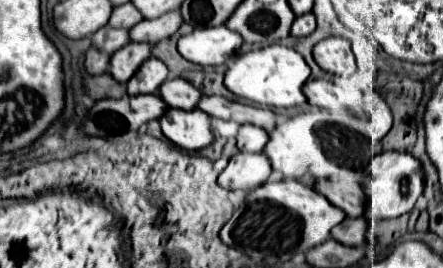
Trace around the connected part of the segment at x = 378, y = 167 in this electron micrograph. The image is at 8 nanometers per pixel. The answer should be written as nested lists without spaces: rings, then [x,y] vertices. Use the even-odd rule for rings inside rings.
[[[384,151],[370,161],[368,171],[370,171],[370,179],[366,185],[368,217],[392,219],[392,217],[400,217],[412,211],[416,199],[420,197],[424,189],[424,173],[422,173],[422,165],[418,159],[414,159],[410,153]]]

